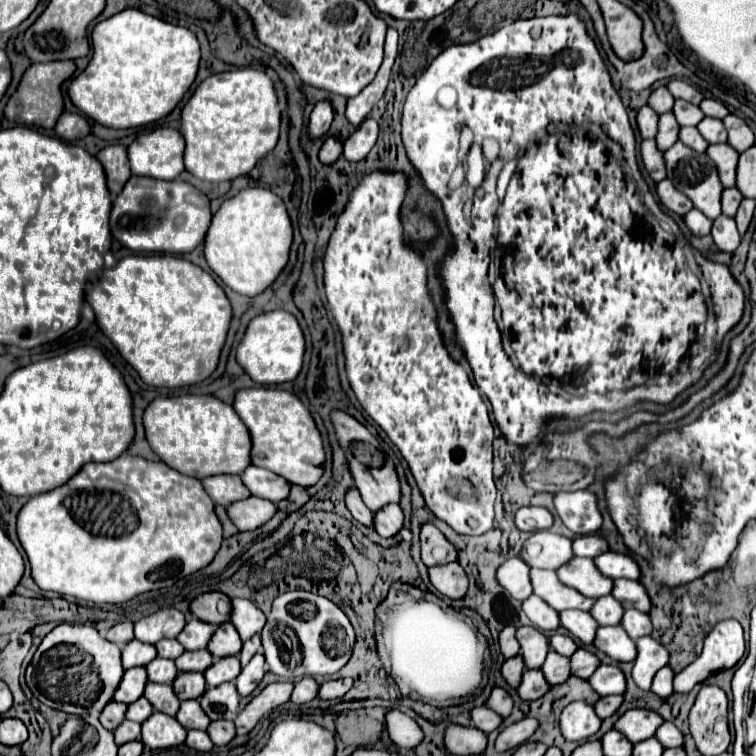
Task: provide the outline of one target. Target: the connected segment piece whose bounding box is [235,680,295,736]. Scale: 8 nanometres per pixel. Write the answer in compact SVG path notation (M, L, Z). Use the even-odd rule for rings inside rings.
M287 680L287 682L273 682L273 684L265 686L265 688L239 712L239 716L237 716L237 720L235 720L237 734L241 734L241 736L249 734L265 714L269 714L273 708L289 702L289 696L291 696L293 688L295 688L295 684L289 682L289 680Z

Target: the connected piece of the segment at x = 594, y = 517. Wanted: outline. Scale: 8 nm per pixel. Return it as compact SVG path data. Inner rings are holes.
M589 490L557 492L555 514L575 534L593 534L603 526L597 496Z

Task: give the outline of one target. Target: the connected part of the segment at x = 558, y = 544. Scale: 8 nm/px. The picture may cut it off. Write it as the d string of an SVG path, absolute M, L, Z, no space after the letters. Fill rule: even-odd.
M549 530L535 532L521 552L521 558L531 568L547 568L557 570L561 564L567 564L573 558L573 540L561 534L553 534Z

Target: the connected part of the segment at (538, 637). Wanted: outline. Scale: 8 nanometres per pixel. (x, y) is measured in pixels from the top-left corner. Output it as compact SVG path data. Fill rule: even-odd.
M519 628L517 640L521 642L521 656L527 668L541 668L549 652L549 638L539 628Z

